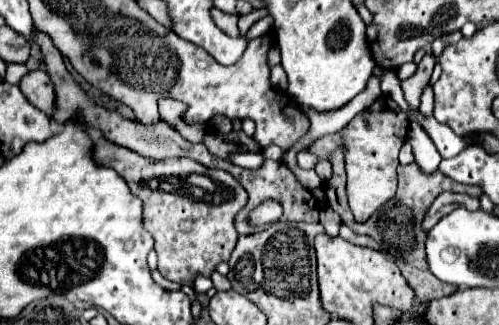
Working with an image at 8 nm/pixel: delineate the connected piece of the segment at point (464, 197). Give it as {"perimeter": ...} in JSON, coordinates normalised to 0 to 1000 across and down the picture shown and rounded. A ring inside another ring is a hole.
{"perimeter":[[[884,591],[884,603],[872,609],[864,646],[852,658],[848,708],[868,702],[876,689],[876,677],[884,677],[888,665],[896,665],[900,652],[908,652],[920,634],[932,634],[936,646],[958,646],[962,640],[962,618],[958,606],[946,606],[936,597]]]}

